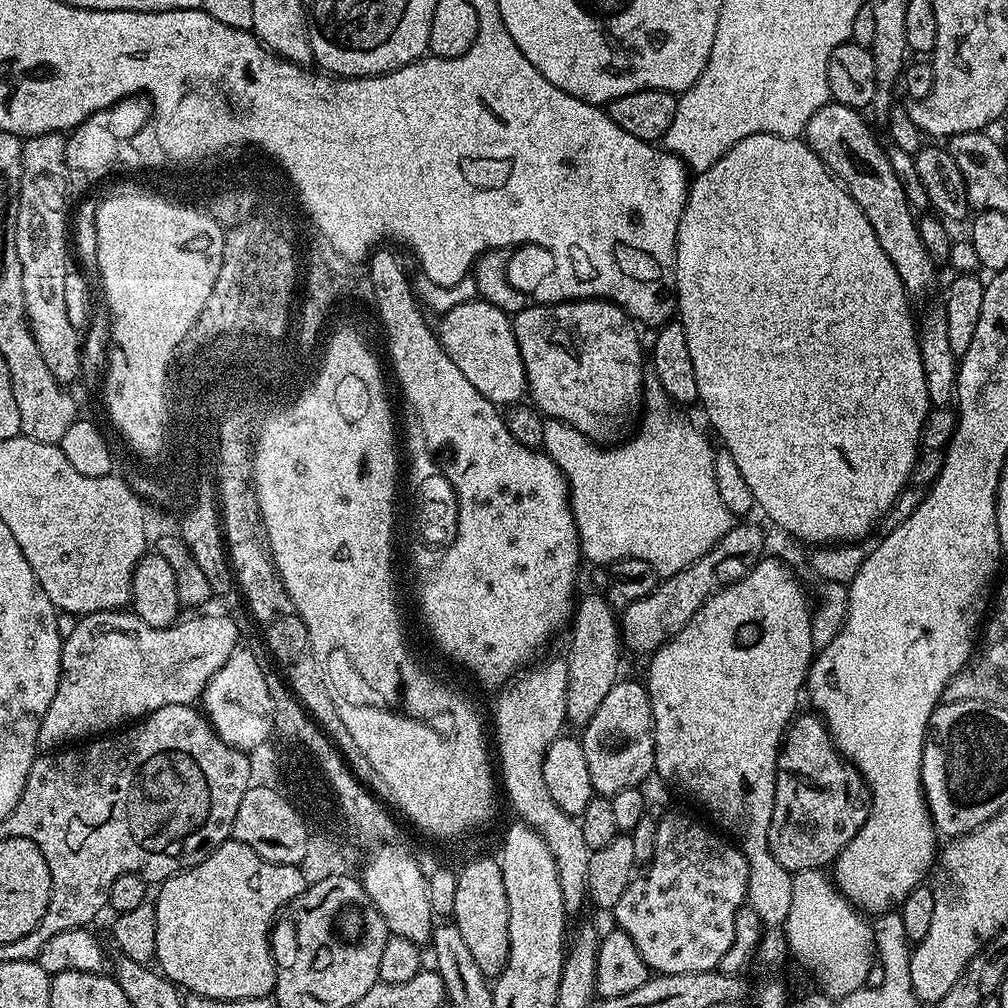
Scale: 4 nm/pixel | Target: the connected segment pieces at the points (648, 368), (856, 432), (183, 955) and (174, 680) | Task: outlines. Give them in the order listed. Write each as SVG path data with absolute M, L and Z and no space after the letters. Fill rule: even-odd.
M650 360L645 361L643 366L643 386L641 388L642 412L644 408L645 416L642 420L638 434L628 442L620 445L618 448L600 449L596 446L590 446L589 437L581 434L576 427L562 422L560 419L547 417L543 424L543 442L541 444L545 455L558 465L562 470L564 477L568 480L569 500L571 502L572 517L575 519L575 526L580 536L581 555L588 561L600 562L604 565L611 564L615 560L623 557L638 558L639 561L646 561L652 569L657 572L659 577L673 576L678 570L682 570L686 565L692 565L695 561L706 554L720 541L726 533L732 528L734 517L732 512L723 505L722 498L719 497L718 484L714 477L715 451L711 449L707 440L677 411L679 410L675 403L670 399L669 394L664 390L656 367Z
M774 134L747 136L742 138L742 142L734 145L725 156L718 158L718 162L714 162L714 166L710 166L710 170L699 173L691 181L688 189L688 201L682 210L682 218L678 226L678 238L676 239L674 304L678 309L679 324L685 330L686 346L689 347L694 375L697 378L698 404L704 407L704 412L708 415L713 430L720 435L720 440L724 443L721 444L723 451L728 452L730 458L734 458L738 470L742 470L742 475L750 486L750 494L754 494L756 499L756 508L759 511L764 511L782 531L789 532L790 535L797 536L800 540L809 540L809 545L828 546L833 542L856 542L864 538L860 536L866 535L868 531L871 533L875 529L876 521L890 506L890 502L894 502L894 498L898 498L909 483L912 467L918 455L920 431L930 411L930 405L928 403L928 391L926 390L926 374L922 366L918 328L914 323L914 312L912 316L911 310L908 309L908 303L910 303L910 297L907 290L902 286L902 278L898 278L898 270L894 270L894 262L890 262L890 258L886 258L886 250L882 250L882 246L878 243L878 237L874 234L874 226L870 226L870 222L866 222L866 214L862 214L858 202L854 202L854 198L844 189L844 185L829 172L828 167L818 158L818 154L814 154L814 150L808 147L803 139L775 136Z
M229 838L201 864L163 881L159 885L160 893L154 897L158 926L155 963L159 971L181 989L206 998L245 1000L271 997L276 986L278 964L272 961L268 927L283 904L291 905L303 894L306 887L304 870L294 864L275 864L264 860L254 854L250 846Z
M131 610L98 611L79 617L73 633L61 643L58 690L39 726L38 746L44 750L58 750L139 721L162 706L199 701L213 674L238 648L238 624L231 615L221 615L181 619L169 628L150 626Z

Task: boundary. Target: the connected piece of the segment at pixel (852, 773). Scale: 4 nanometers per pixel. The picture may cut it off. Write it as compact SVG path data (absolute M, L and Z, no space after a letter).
M800 714L793 719L774 767L768 849L793 874L831 865L864 825L870 807L868 783L841 756L819 715L811 715Z

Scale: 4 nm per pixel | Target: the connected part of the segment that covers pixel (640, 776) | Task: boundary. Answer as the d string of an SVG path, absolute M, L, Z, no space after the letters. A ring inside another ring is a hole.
M617 679L616 685L606 694L602 706L594 710L594 718L583 725L582 743L586 754L586 766L590 769L590 782L597 796L612 797L618 790L626 790L643 785L643 780L653 775L656 759L652 753L652 707L647 687L636 680Z

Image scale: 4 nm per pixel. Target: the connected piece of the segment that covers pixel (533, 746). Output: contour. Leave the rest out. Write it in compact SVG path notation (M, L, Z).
M550 658L540 664L533 663L519 669L507 683L499 689L496 702L496 720L492 722L496 726L496 736L498 738L498 758L502 770L502 780L506 794L510 800L513 810L517 816L527 826L534 827L539 835L546 842L555 858L557 874L562 892L563 906L565 913L572 914L578 911L582 904L586 902L587 882L586 870L589 869L589 854L591 849L586 846L582 828L579 821L567 815L561 807L554 802L554 798L547 789L546 780L543 777L542 764L545 762L545 754L548 746L561 735L563 727L567 721L568 711L566 702L568 701L568 664L563 658Z

